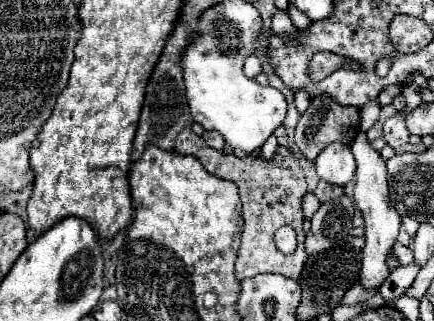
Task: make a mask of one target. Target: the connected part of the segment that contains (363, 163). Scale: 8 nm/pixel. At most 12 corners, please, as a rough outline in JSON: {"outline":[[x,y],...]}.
{"outline":[[360,132],[354,202],[364,218],[364,290],[390,276],[386,256],[400,216],[386,164]]}

